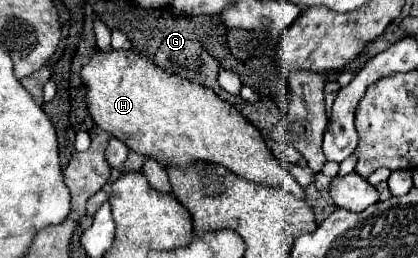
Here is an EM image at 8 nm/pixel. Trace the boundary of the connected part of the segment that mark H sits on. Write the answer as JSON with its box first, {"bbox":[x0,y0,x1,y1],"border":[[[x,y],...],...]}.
{"bbox":[81,49,305,199],"border":[[[133,49],[95,51],[81,67],[81,81],[87,89],[85,103],[93,123],[135,153],[153,157],[161,165],[173,163],[177,167],[187,167],[193,161],[219,163],[247,181],[281,187],[305,199],[303,187],[273,159],[257,127],[209,87],[173,75]]]}

